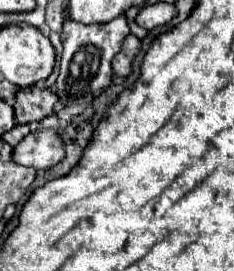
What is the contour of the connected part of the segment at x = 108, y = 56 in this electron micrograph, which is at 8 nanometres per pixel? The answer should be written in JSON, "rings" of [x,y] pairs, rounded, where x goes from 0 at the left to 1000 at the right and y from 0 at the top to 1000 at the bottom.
{"rings":[[[504,59],[453,89],[333,89],[325,74],[274,74],[265,162],[274,199],[256,221],[256,273],[231,317],[231,339],[256,354],[265,384],[376,384],[402,362],[402,288],[410,288],[410,354],[479,310],[479,214],[513,192],[521,148],[556,125],[538,59]]]}

